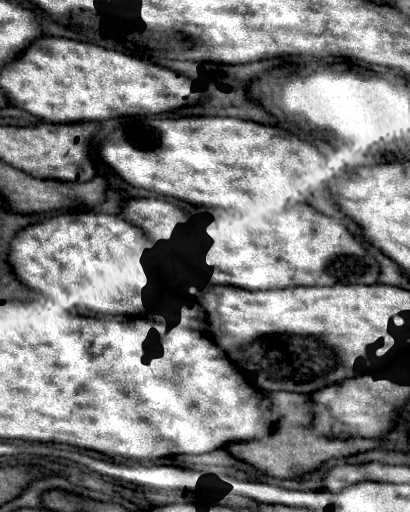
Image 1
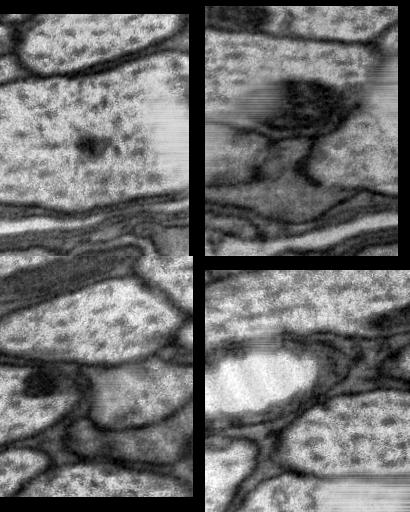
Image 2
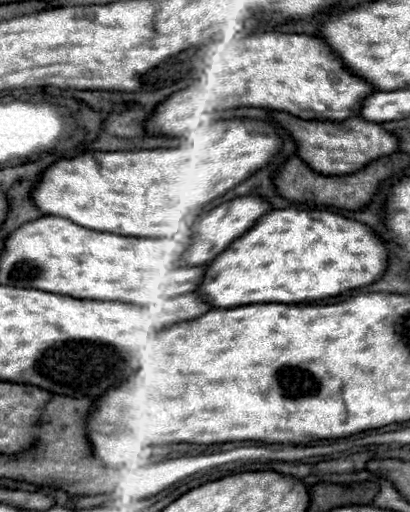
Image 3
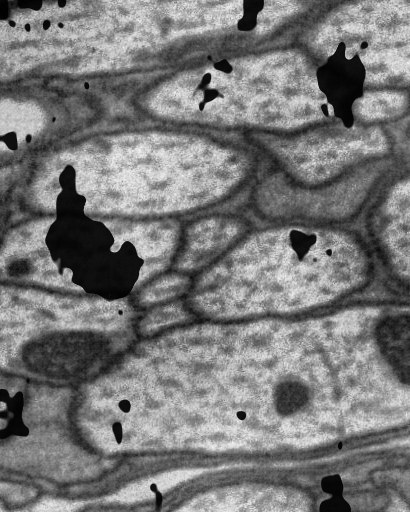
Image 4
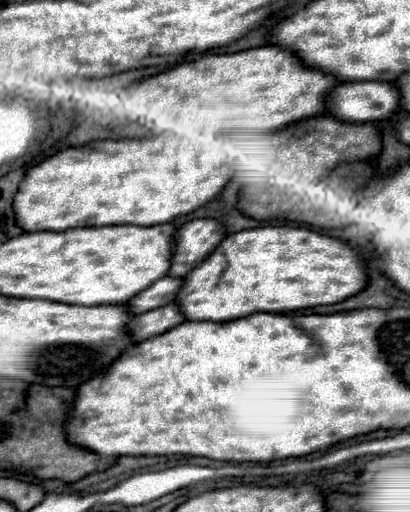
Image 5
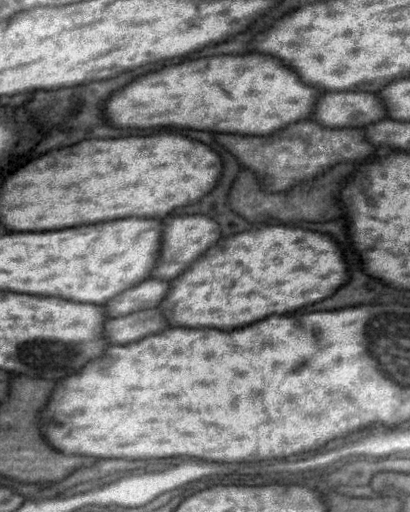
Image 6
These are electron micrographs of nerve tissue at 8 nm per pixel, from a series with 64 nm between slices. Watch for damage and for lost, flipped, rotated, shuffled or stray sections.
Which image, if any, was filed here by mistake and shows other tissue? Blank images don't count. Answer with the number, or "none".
none

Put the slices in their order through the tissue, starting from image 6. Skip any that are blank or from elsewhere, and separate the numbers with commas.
6, 5, 4, 3, 2, 1

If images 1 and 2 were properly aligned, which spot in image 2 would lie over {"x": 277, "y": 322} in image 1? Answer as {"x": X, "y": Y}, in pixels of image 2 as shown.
{"x": 321, "y": 72}

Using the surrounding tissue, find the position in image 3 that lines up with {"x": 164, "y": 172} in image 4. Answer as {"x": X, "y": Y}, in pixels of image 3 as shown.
{"x": 160, "y": 195}

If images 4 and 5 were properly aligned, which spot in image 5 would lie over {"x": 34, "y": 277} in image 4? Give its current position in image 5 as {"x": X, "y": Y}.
{"x": 36, "y": 289}

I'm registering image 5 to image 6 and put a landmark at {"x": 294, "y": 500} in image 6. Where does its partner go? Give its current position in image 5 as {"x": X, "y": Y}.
{"x": 305, "y": 497}

